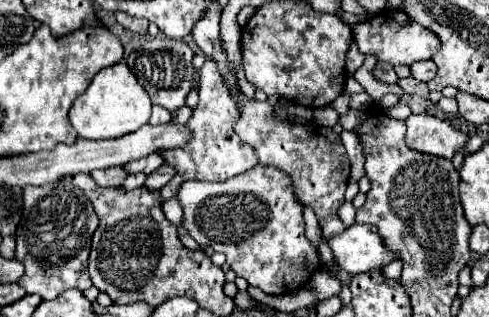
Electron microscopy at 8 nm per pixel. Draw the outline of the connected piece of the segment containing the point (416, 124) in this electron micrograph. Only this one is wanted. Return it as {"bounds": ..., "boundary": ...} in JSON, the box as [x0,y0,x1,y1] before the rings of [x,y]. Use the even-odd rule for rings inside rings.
{"bounds":[405,114,467,158],"boundary":[[[411,114],[405,120],[405,142],[411,150],[451,158],[467,140],[467,134],[455,130],[449,122],[427,114]]]}

